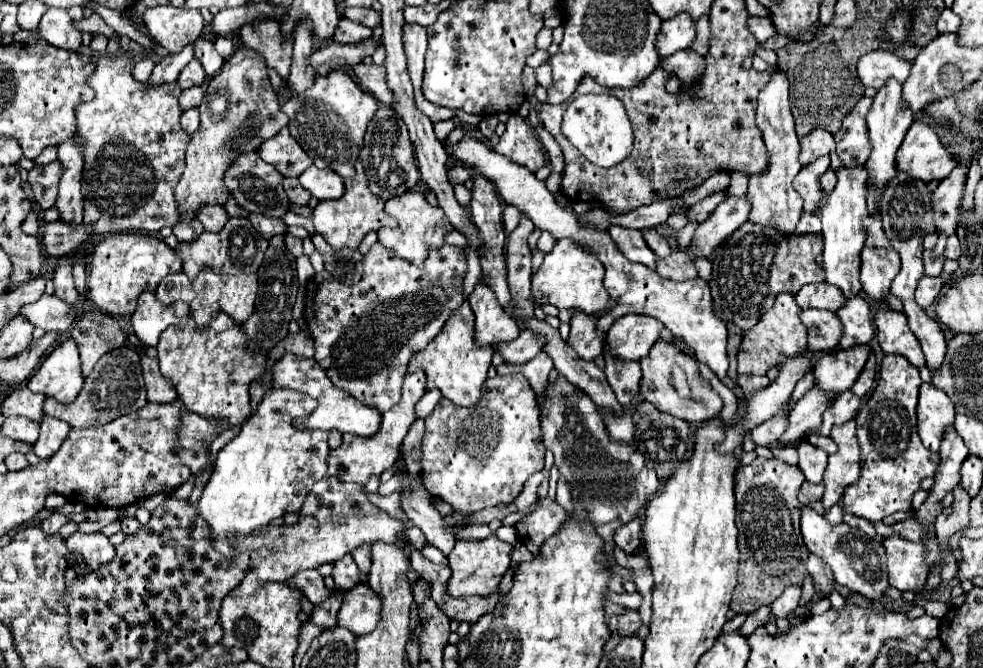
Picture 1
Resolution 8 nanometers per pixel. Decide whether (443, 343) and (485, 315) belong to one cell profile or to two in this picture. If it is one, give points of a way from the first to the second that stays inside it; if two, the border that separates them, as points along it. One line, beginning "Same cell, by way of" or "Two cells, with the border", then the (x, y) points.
Two cells, with the border (466, 298), (475, 314), (474, 340), (476, 344), (479, 347), (491, 346), (496, 348)

